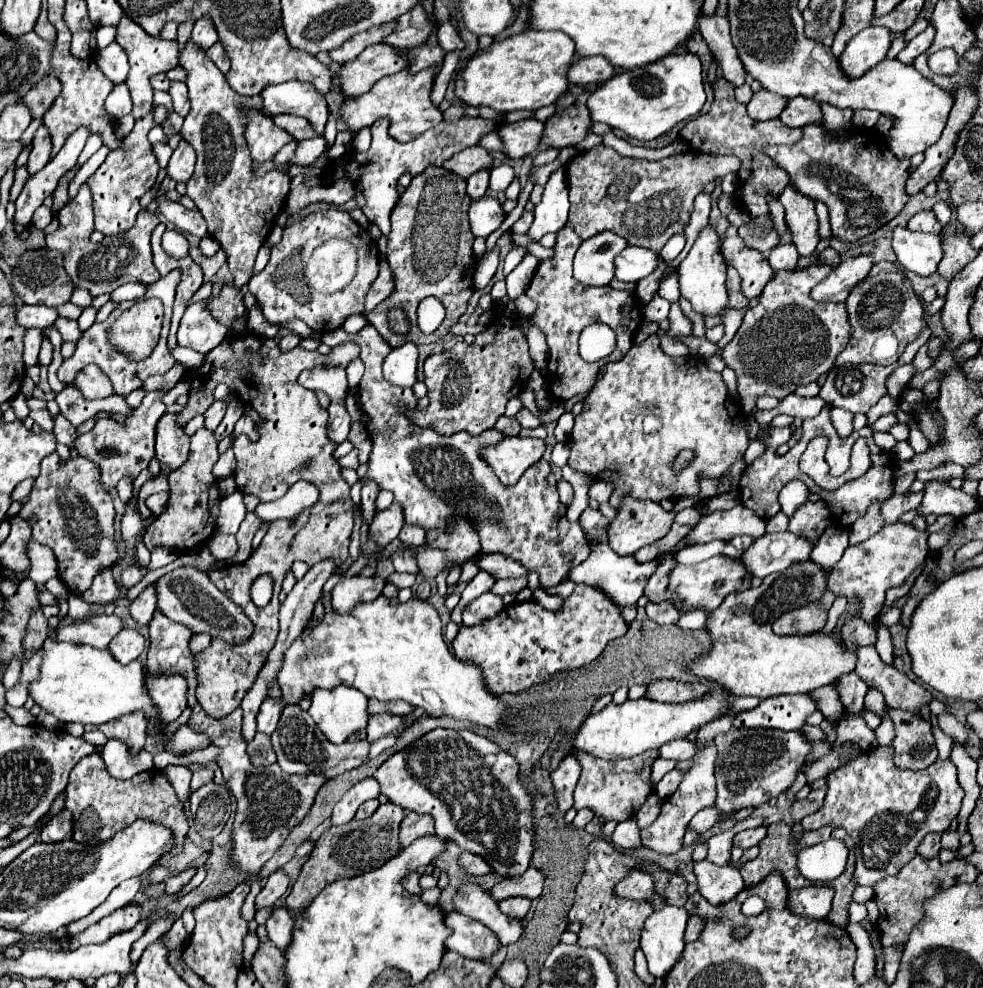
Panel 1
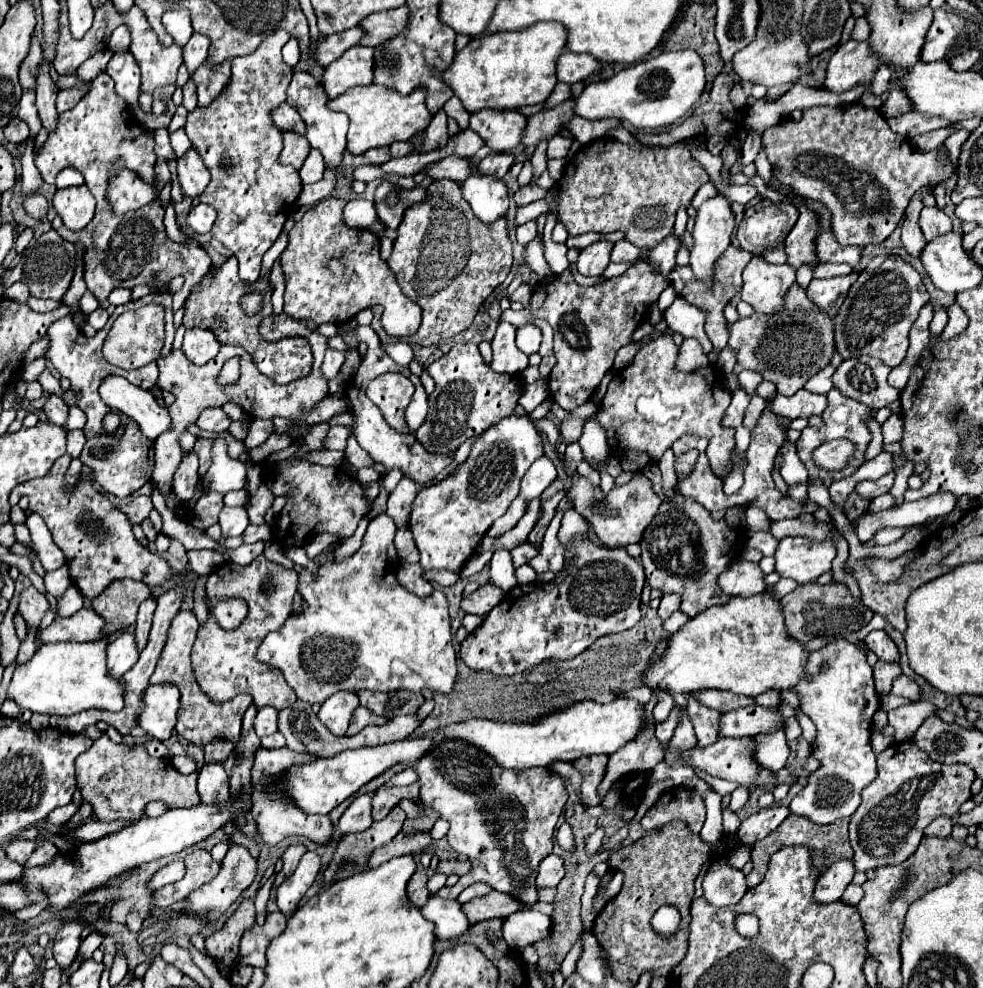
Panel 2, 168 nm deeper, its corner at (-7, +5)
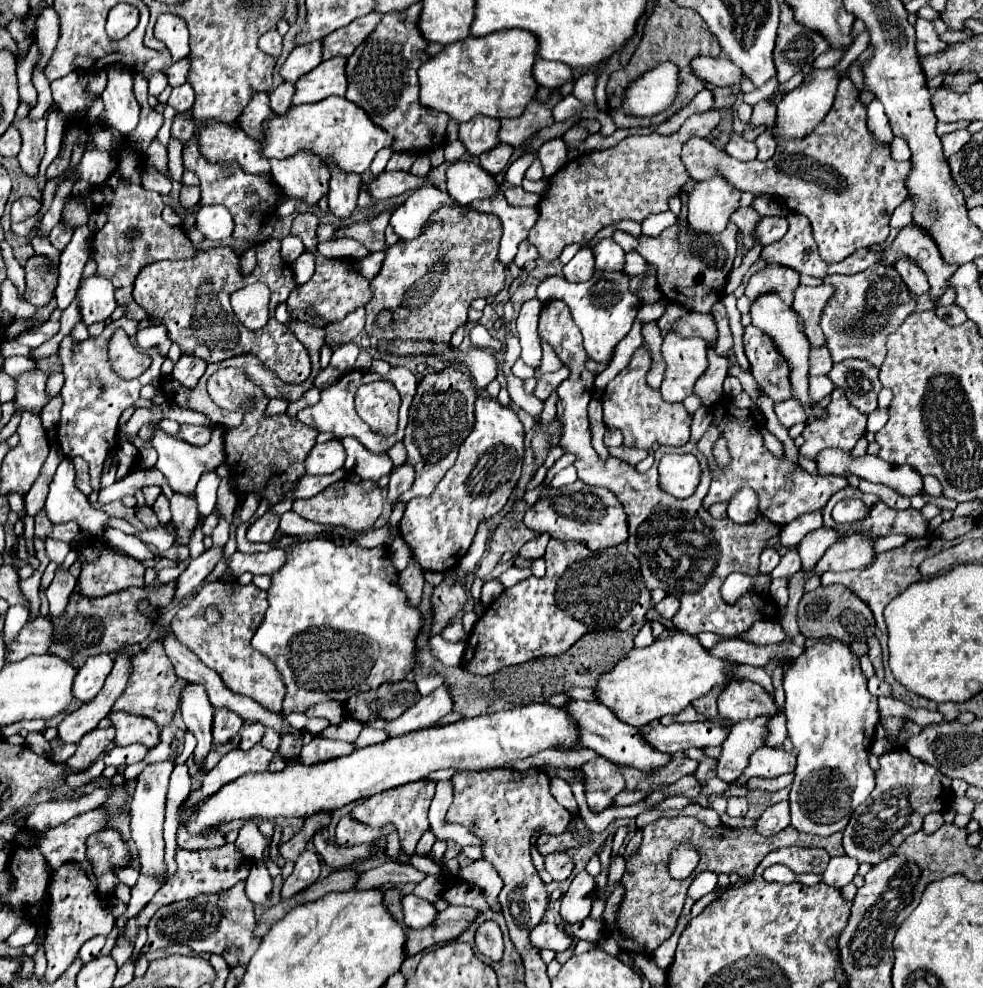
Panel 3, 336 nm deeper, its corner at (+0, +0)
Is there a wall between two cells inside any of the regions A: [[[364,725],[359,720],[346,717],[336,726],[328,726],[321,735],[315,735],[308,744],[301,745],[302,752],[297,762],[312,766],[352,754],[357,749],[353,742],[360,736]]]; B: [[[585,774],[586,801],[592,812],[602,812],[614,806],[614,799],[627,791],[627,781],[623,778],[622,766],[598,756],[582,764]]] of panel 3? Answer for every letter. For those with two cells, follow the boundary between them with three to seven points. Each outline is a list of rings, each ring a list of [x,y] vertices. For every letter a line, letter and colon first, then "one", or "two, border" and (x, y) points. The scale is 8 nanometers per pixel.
A: two, border (321, 734), (323, 737), (345, 740), (352, 743)
B: one

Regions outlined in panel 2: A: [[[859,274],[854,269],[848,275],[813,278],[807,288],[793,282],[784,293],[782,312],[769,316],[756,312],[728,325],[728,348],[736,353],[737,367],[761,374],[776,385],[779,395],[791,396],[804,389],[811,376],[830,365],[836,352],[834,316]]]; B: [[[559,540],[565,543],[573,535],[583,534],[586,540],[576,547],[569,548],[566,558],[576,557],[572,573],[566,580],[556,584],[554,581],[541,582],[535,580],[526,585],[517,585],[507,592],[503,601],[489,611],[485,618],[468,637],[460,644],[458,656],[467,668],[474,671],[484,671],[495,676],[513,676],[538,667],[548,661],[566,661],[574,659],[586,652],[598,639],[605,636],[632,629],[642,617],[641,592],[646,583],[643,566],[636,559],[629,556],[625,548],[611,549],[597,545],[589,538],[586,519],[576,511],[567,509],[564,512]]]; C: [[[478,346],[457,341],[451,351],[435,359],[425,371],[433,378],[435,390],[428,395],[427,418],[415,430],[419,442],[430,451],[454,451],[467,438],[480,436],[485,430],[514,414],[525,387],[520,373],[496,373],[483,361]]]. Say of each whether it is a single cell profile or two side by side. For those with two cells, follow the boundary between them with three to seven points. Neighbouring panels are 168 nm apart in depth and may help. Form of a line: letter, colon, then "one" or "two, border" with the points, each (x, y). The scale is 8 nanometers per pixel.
A: two, border (806, 288), (806, 295), (833, 316)
B: one
C: one

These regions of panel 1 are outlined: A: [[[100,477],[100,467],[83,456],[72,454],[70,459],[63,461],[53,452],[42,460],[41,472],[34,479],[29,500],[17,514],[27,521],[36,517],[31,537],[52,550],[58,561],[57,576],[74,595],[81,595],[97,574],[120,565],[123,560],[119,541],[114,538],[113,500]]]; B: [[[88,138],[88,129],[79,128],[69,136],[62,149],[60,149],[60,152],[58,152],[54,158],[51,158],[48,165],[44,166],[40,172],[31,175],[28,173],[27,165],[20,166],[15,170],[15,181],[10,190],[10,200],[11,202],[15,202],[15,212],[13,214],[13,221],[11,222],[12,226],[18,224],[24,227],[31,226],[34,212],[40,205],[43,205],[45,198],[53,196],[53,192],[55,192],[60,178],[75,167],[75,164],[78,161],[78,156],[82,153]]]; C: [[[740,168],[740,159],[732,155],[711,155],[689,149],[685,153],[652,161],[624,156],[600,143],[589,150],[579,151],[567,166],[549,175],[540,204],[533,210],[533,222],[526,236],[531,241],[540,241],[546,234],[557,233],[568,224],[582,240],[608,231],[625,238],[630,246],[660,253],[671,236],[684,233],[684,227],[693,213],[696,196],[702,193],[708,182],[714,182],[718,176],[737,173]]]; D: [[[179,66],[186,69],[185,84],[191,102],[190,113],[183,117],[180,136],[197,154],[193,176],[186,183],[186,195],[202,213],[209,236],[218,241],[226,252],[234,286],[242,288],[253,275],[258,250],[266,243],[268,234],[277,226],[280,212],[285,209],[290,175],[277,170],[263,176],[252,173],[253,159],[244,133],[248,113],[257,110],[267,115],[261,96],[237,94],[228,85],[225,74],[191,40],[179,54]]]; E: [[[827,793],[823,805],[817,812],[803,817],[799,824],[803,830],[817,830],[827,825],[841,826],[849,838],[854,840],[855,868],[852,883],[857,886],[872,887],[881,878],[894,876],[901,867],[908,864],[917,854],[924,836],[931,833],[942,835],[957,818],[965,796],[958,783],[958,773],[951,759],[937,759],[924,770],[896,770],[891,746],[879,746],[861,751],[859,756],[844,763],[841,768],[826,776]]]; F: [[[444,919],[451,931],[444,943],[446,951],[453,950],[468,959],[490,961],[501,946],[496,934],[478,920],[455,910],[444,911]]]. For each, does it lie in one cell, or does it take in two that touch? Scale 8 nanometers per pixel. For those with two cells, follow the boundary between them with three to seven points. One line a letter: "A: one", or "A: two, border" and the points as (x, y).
A: one
B: two, border (31, 175), (23, 183), (15, 201)
C: two, border (565, 167), (564, 174), (569, 203), (567, 223)
D: one
E: one
F: one

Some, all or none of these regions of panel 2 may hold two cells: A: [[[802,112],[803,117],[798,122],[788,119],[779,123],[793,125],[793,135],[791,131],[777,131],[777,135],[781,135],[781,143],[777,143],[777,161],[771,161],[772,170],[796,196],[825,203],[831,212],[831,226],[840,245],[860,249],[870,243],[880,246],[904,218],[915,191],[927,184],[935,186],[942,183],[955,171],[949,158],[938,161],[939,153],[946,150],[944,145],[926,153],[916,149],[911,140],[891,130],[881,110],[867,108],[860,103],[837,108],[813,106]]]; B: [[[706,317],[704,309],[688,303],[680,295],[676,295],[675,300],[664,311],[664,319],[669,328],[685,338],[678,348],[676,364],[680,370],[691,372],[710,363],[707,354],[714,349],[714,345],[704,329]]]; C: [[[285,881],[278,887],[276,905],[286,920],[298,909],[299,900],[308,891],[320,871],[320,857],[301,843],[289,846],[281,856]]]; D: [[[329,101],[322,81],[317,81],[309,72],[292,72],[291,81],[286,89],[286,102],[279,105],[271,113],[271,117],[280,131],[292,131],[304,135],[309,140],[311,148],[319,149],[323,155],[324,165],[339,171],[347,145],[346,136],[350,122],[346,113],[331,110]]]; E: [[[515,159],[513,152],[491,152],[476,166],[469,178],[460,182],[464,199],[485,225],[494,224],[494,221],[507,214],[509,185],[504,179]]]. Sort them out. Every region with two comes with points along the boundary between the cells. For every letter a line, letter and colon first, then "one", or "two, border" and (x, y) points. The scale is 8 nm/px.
A: one
B: two, border (685, 338), (694, 338), (706, 354)
C: two, border (306, 850), (298, 860), (294, 871), (286, 880)
D: two, border (285, 102), (298, 112), (298, 115), (305, 123), (305, 135)
E: two, border (475, 171), (489, 175), (503, 180)

